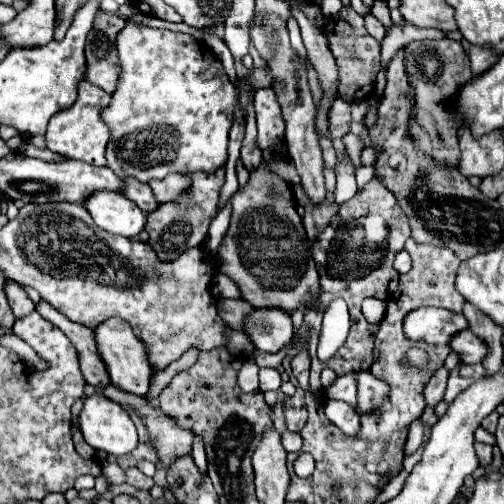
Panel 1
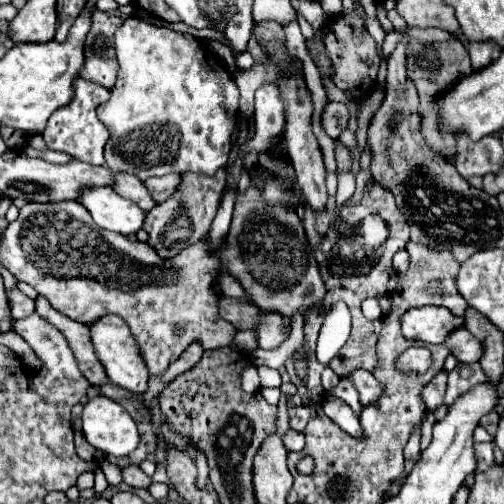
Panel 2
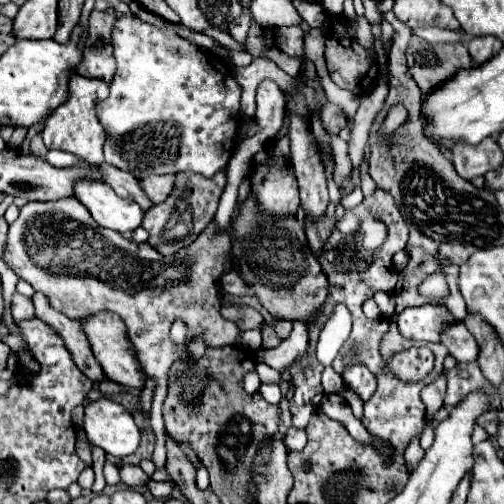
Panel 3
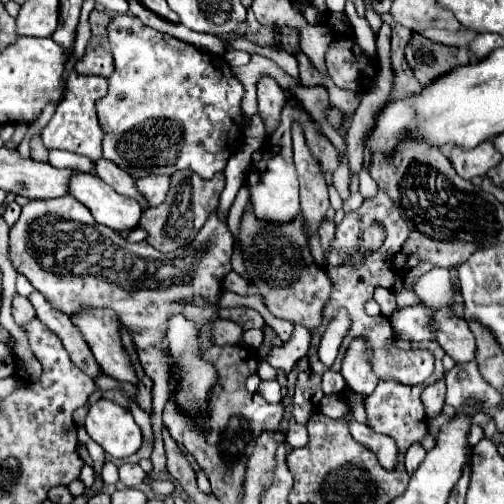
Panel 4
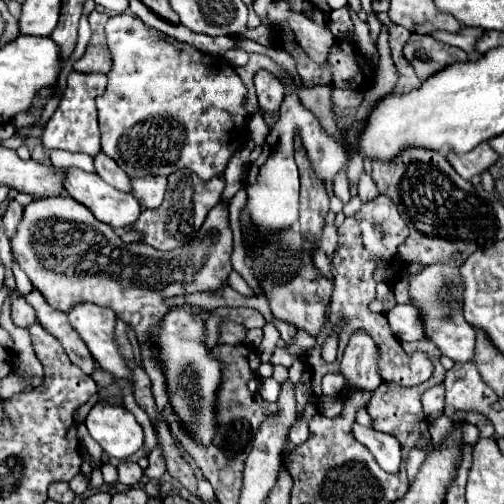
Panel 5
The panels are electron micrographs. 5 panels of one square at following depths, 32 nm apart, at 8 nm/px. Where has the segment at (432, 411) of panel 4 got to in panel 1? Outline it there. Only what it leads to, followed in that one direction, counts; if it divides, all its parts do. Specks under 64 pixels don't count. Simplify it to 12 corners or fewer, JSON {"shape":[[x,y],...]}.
{"shape":[[442,366],[424,388],[424,400],[436,408],[444,398],[448,370]]}

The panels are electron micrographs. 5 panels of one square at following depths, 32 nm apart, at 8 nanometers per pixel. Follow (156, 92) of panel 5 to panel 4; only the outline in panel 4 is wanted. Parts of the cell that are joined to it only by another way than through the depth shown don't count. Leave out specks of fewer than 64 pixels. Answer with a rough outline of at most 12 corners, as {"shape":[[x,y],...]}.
{"shape":[[108,24],[104,156],[204,180],[244,142],[222,56]]}

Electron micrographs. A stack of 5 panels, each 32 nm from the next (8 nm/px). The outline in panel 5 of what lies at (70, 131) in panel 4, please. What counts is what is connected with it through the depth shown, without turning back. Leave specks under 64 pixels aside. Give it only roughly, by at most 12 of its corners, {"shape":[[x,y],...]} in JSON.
{"shape":[[72,70],[44,128],[50,150],[100,152],[106,74]]}

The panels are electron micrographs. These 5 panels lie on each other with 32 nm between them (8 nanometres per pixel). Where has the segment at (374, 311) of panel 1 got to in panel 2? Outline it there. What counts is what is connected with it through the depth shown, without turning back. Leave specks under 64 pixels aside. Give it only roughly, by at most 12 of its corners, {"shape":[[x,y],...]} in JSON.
{"shape":[[376,298],[362,304],[364,316],[370,320],[382,318]]}

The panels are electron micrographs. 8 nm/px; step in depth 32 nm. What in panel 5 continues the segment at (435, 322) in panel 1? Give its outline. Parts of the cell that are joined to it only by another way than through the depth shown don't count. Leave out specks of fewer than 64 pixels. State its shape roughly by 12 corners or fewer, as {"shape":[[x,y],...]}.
{"shape":[[396,304],[386,312],[392,334],[402,342],[426,338],[420,312]]}

